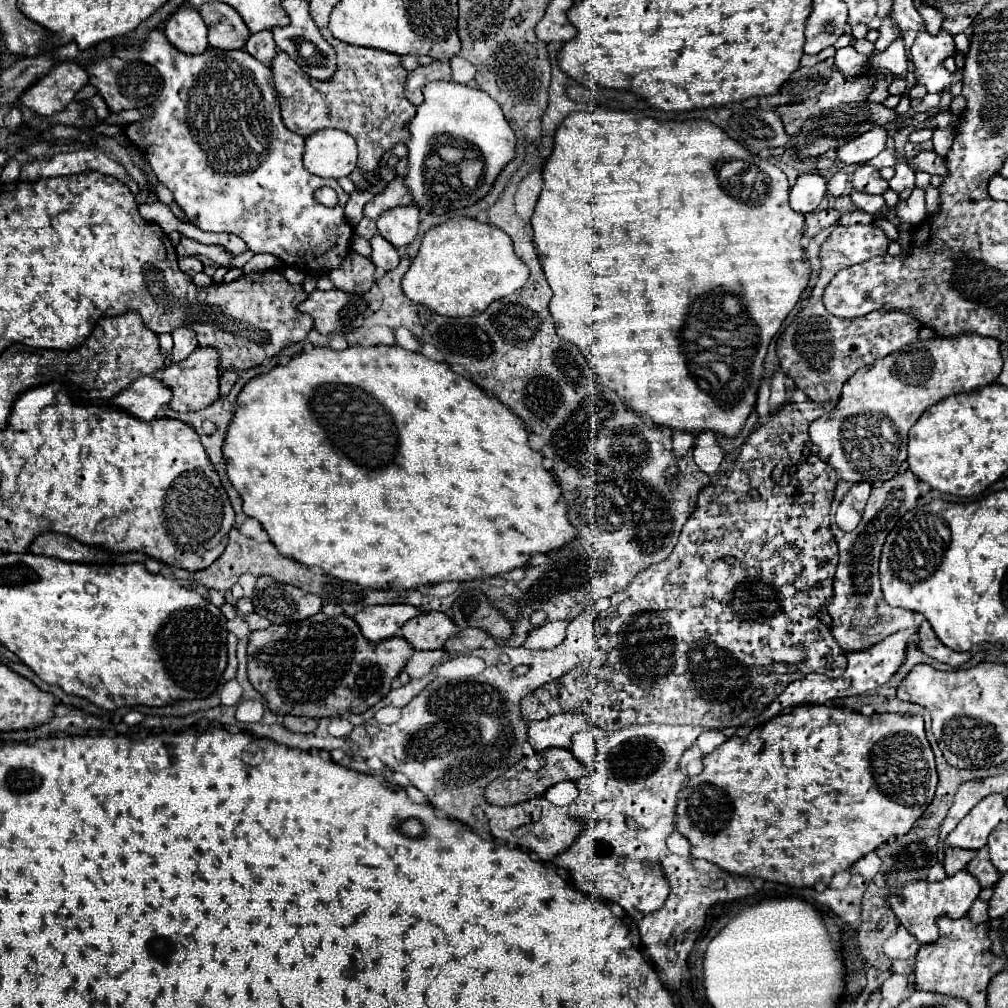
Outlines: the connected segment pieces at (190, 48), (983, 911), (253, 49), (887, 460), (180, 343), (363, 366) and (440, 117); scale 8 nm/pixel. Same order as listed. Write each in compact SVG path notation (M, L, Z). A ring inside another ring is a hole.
M179 8L165 26L167 40L185 54L203 54L209 48L207 26L193 8Z
M975 900L975 904L973 904L973 906L971 906L971 910L967 912L967 916L969 916L969 918L975 922L975 924L987 922L987 920L989 920L987 908L989 908L989 902L983 902L983 900Z
M263 30L259 34L251 34L245 44L245 50L249 54L253 54L253 58L257 58L259 62L263 62L267 66L271 66L273 56L277 54L277 46L275 46L273 34L269 30Z
M959 334L953 338L931 338L917 340L903 350L889 354L881 360L875 360L871 366L857 370L843 386L841 400L837 406L811 422L809 436L811 442L819 448L819 458L827 462L845 482L885 482L895 478L907 462L907 432L921 418L921 414L931 408L935 402L945 400L953 394L967 394L979 388L985 388L997 380L1003 368L1003 358L999 354L999 342L995 338Z
M189 328L175 330L173 332L173 354L171 354L171 362L185 360L195 348L197 348L195 332L191 332Z
M349 346L347 350L343 352L335 352L331 348L313 348L297 358L293 358L289 364L285 366L277 366L273 368L271 372L259 376L259 378L253 378L239 394L239 402L237 402L237 412L235 412L235 418L231 422L231 432L227 432L227 438L225 438L225 446L223 446L223 456L227 460L227 474L229 474L229 480L233 484L233 488L241 494L243 498L243 512L255 520L259 520L265 528L265 532L271 536L271 542L277 546L277 550L287 556L287 558L293 558L305 566L319 566L323 572L339 578L339 580L347 580L347 582L359 582L361 586L367 586L367 588L375 588L375 590L381 590L381 588L389 588L389 586L403 586L405 590L411 590L411 588L419 588L421 584L423 586L433 586L433 584L441 584L441 582L447 582L447 580L455 580L455 582L465 582L465 580L477 580L477 578L489 578L489 576L497 576L497 574L505 574L505 572L511 572L515 568L523 568L527 566L529 558L533 554L549 554L549 552L555 552L555 550L561 550L561 548L567 548L571 546L571 542L575 542L575 538L579 536L579 532L575 530L575 526L571 526L569 522L569 516L567 516L567 502L563 498L563 490L561 486L557 486L553 474L549 470L543 468L543 454L541 452L535 452L529 442L527 442L527 428L525 424L521 422L521 418L511 412L505 404L501 404L499 400L493 400L485 390L481 390L477 384L473 384L471 380L463 378L461 374L455 374L447 364L443 362L435 362L431 358L425 358L423 354L419 352L407 352L403 350L401 346L371 346L371 348L363 348L363 346Z
M431 82L431 86L425 86L423 94L425 94L425 102L417 108L417 114L409 122L411 138L405 144L409 150L407 154L409 168L407 168L407 176L403 178L403 182L405 182L405 188L411 192L413 204L417 208L429 214L441 216L441 214L471 206L491 192L499 172L515 158L517 138L515 138L513 128L505 120L499 104L491 100L489 94L485 94L483 90L469 88L457 82ZM465 158L475 160L475 172L459 172L457 164Z

